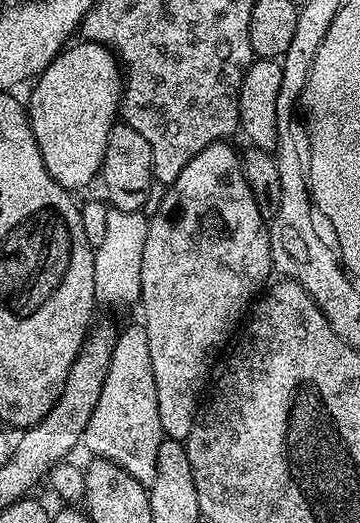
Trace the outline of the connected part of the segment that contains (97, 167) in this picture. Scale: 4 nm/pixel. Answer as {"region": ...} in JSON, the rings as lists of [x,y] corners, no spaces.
{"region":[[[72,43],[34,81],[29,119],[31,133],[49,174],[62,188],[83,188],[100,175],[111,127],[121,112],[125,79],[120,61],[103,44]]]}

